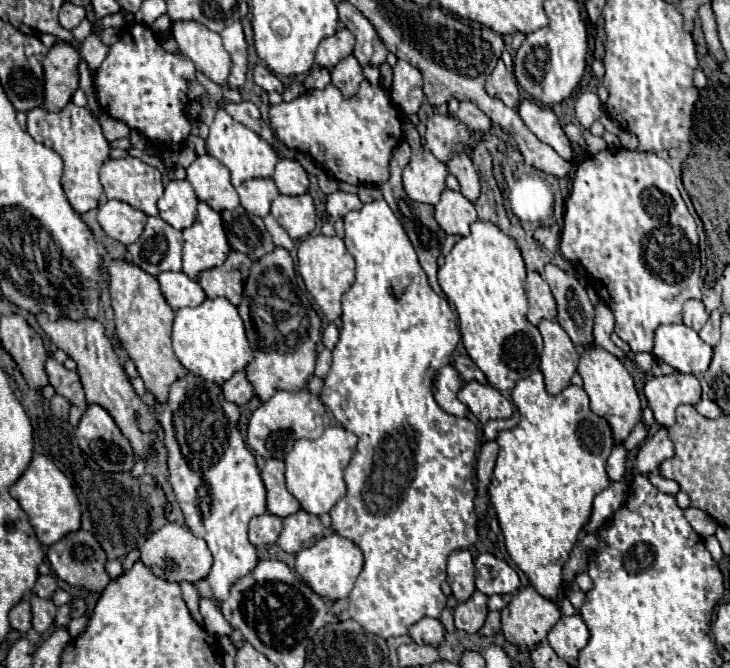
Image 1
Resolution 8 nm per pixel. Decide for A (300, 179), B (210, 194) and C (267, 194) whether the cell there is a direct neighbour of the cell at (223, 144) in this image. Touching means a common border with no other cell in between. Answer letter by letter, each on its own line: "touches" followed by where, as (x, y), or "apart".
A: touches (274, 168)
B: touches (224, 165)
C: touches (252, 178)

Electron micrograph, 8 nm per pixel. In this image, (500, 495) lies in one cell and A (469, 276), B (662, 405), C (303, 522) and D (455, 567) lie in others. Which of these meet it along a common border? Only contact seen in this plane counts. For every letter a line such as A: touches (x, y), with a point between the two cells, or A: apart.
A: touches (522, 378)
B: apart
C: apart
D: apart

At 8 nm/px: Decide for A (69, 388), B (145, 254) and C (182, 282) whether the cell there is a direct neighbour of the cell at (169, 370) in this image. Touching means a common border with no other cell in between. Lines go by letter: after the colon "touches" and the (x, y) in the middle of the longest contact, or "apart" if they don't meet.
A: apart
B: touches (141, 267)
C: touches (164, 295)

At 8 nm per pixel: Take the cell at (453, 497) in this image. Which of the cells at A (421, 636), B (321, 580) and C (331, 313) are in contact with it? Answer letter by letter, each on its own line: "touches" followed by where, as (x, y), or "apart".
A: touches (418, 621)
B: touches (360, 549)
C: touches (355, 275)

